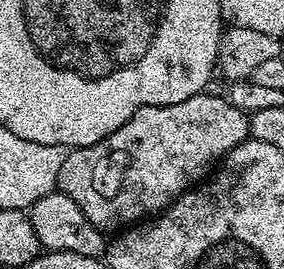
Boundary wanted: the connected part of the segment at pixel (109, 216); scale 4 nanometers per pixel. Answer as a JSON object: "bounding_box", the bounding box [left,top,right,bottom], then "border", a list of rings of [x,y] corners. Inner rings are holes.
{"bounding_box":[57,94,250,230],"border":[[[199,94],[168,106],[144,106],[136,110],[124,126],[100,142],[67,151],[64,166],[60,166],[57,191],[72,198],[72,202],[84,210],[84,218],[103,230],[134,226],[165,212],[183,192],[199,183],[227,152],[250,136],[247,113],[230,104],[225,95],[206,95]]]}

